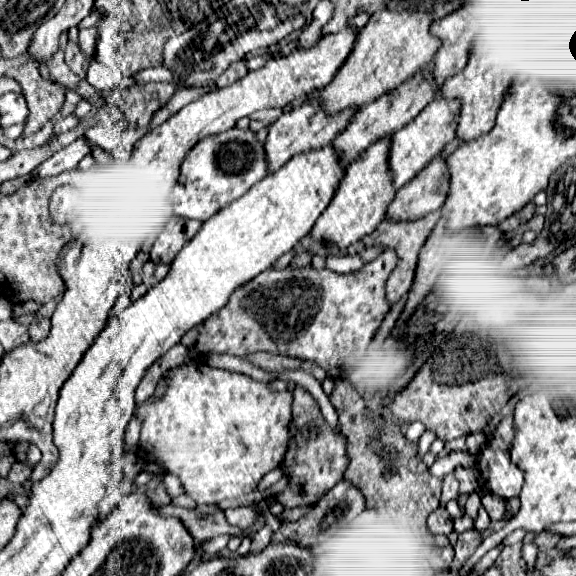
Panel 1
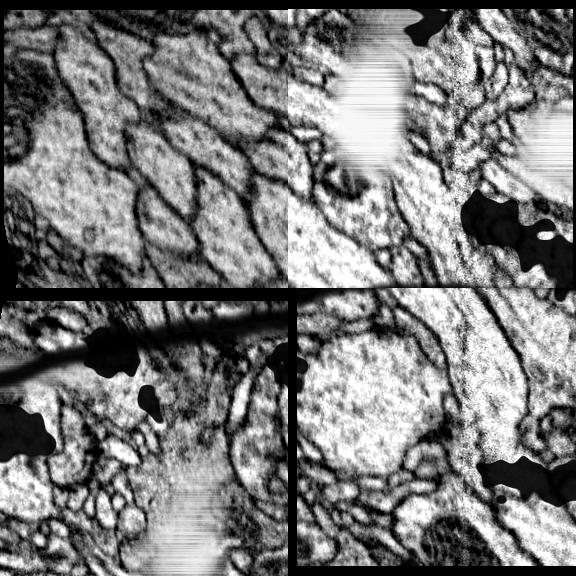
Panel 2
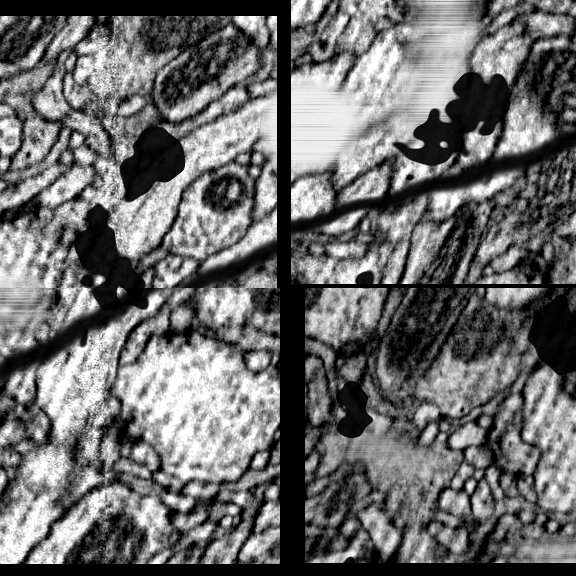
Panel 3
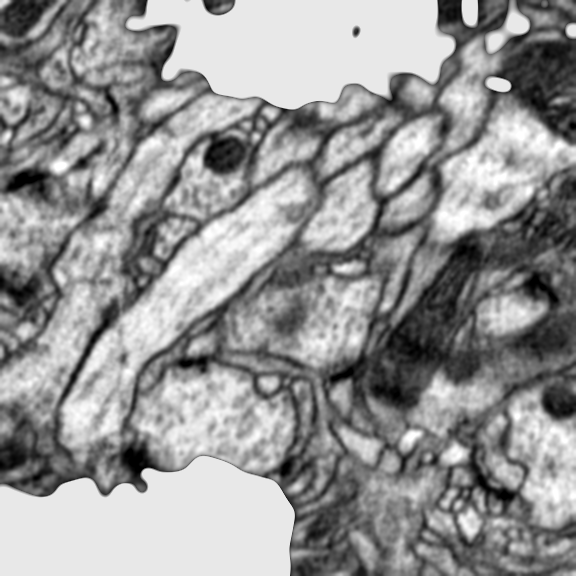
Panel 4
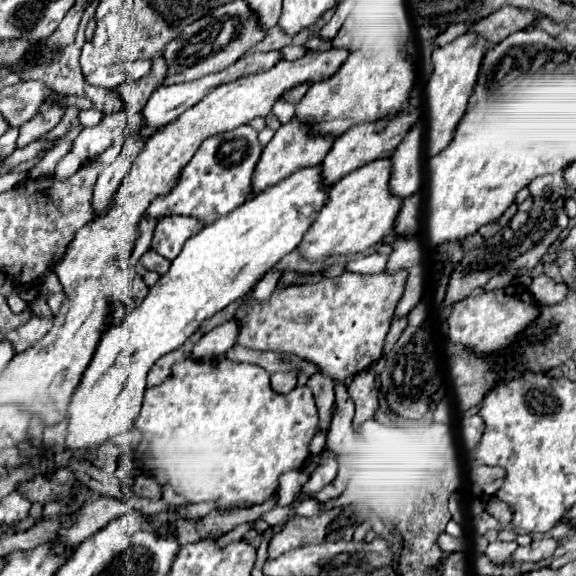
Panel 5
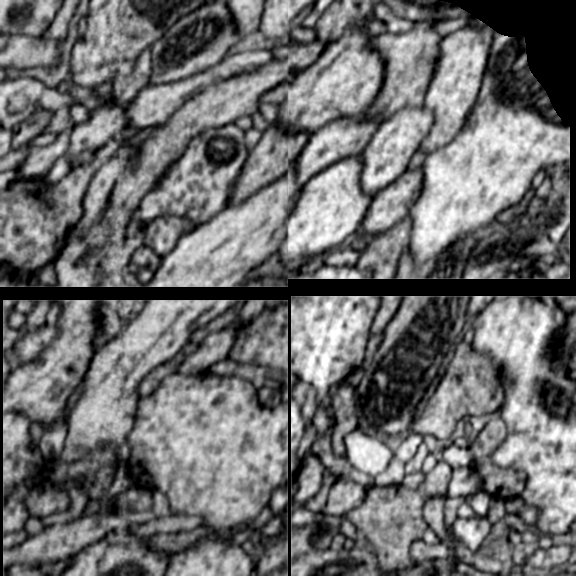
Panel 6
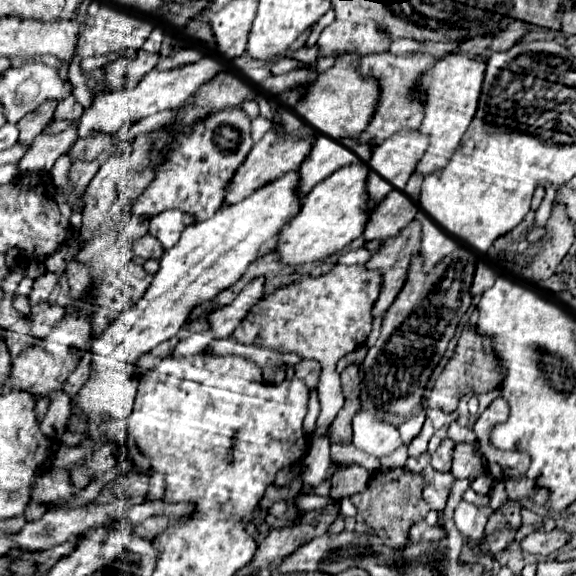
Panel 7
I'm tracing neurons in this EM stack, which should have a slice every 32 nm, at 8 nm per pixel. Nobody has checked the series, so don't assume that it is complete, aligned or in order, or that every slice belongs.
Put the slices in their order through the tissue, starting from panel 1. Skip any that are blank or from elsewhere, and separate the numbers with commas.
1, 2, 3, 4, 5, 6, 7

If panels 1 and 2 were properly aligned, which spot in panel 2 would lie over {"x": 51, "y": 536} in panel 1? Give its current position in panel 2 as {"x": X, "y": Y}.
{"x": 531, "y": 513}

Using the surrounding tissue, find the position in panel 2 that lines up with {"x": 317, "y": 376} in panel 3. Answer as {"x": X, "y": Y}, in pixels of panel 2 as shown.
{"x": 266, "y": 383}

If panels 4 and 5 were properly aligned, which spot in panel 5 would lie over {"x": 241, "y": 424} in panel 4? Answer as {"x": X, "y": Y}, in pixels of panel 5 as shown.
{"x": 254, "y": 422}

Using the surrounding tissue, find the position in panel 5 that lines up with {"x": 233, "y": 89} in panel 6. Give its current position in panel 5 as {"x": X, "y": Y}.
{"x": 246, "y": 89}

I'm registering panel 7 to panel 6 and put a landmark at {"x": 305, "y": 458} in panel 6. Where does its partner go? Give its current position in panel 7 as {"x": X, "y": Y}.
{"x": 309, "y": 440}

